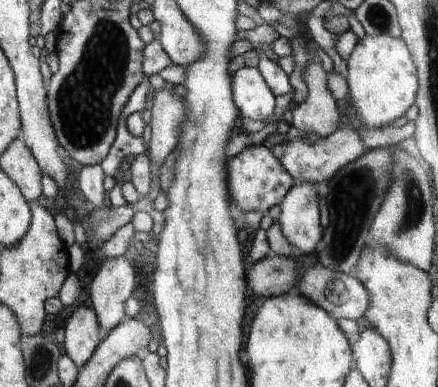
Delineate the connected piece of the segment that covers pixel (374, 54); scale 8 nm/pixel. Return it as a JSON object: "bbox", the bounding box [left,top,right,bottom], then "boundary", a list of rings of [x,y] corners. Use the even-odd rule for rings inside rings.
{"bbox":[345,32,418,128],"boundary":[[[386,32],[377,36],[364,36],[346,60],[345,80],[349,87],[349,102],[355,114],[369,128],[384,128],[402,118],[416,100],[418,81],[416,64],[410,60],[409,48],[400,37]]]}

